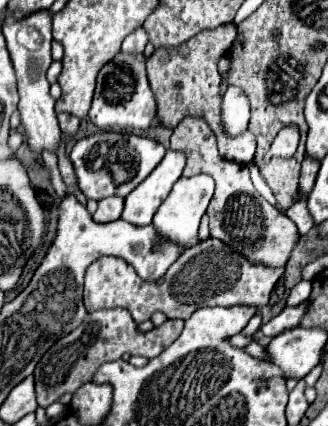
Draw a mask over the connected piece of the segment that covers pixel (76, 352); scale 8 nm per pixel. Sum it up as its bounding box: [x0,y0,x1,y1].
[34,308,184,408]

